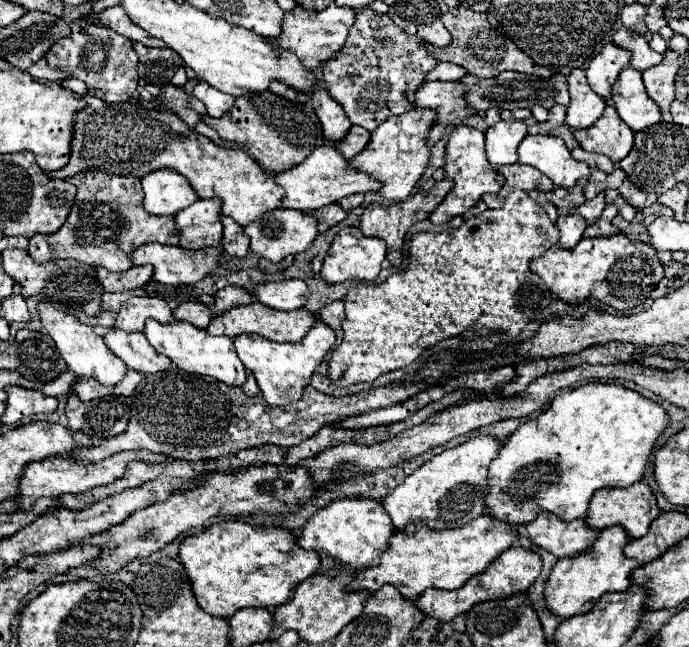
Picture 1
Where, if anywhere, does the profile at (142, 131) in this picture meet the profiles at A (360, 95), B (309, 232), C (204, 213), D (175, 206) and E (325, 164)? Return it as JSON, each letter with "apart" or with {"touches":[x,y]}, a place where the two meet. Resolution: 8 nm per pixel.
{"A":"apart","B":{"touches":[261,215]},"C":{"touches":[214,197]},"D":{"touches":[177,173]},"E":{"touches":[282,188]}}

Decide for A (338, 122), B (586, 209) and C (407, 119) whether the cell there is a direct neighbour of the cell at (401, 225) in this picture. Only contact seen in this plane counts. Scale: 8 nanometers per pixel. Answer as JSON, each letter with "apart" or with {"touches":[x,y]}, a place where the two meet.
{"A":"apart","B":"apart","C":{"touches":[397,201]}}

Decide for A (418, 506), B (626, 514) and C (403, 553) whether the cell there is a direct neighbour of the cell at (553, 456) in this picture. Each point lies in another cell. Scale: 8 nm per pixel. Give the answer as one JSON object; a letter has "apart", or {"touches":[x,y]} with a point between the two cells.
{"A":{"touches":[487,475]},"B":{"touches":[606,487]},"C":{"touches":[501,519]}}

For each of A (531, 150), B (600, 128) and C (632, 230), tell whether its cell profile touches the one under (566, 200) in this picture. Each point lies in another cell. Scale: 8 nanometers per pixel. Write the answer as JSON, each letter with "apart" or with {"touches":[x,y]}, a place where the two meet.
{"A":{"touches":[573,186]},"B":"apart","C":"apart"}

